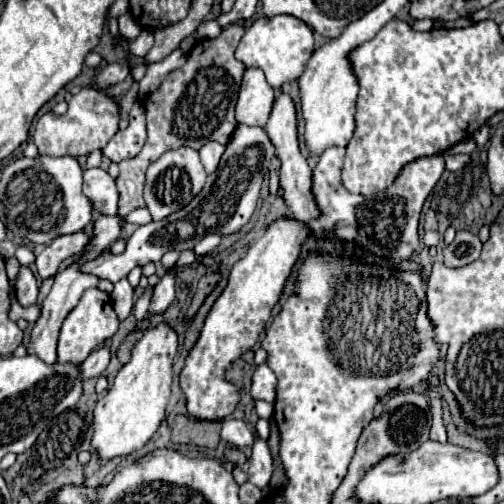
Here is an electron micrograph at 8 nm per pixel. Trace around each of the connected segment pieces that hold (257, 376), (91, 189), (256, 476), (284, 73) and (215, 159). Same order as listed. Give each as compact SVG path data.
M258 365L252 377L252 397L254 399L264 399L268 403L276 401L276 375L268 365Z
M96 167L84 171L84 195L90 199L94 211L102 215L116 215L118 189L108 171Z
M256 437L252 445L252 457L248 459L248 481L260 489L266 489L272 475L272 457L264 439Z
M276 15L276 17L260 17L246 29L246 33L236 49L236 59L242 61L246 67L262 69L268 83L274 89L278 89L284 83L294 81L302 75L312 53L314 53L312 29L308 25L304 25L304 21L300 21L292 15Z
M214 141L200 149L200 159L202 159L208 173L216 171L216 165L220 163L220 157L222 157L224 149L226 149L226 145L220 145L220 143L214 143Z

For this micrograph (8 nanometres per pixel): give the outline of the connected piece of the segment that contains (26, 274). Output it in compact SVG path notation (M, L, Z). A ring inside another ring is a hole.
M20 267L20 275L16 283L16 299L22 307L32 307L38 301L38 285L34 273L28 267Z

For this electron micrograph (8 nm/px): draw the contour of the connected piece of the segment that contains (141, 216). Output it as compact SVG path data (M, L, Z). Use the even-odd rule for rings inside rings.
M142 207L142 209L134 211L134 213L130 213L130 215L126 217L126 221L128 221L128 223L136 223L136 225L144 225L144 223L152 221L152 215L148 213L146 207Z

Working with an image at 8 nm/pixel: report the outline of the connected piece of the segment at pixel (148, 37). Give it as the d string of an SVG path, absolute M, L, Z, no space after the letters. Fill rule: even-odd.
M146 29L140 33L140 37L136 37L136 41L128 41L130 51L136 57L146 57L152 43L154 43L154 35L152 35L152 31L146 31Z

